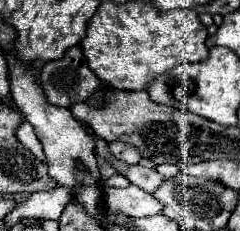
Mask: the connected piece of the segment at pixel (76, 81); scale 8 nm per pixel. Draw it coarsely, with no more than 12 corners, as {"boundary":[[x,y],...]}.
{"boundary":[[81,48],[39,74],[49,102],[69,108],[101,86]]}

